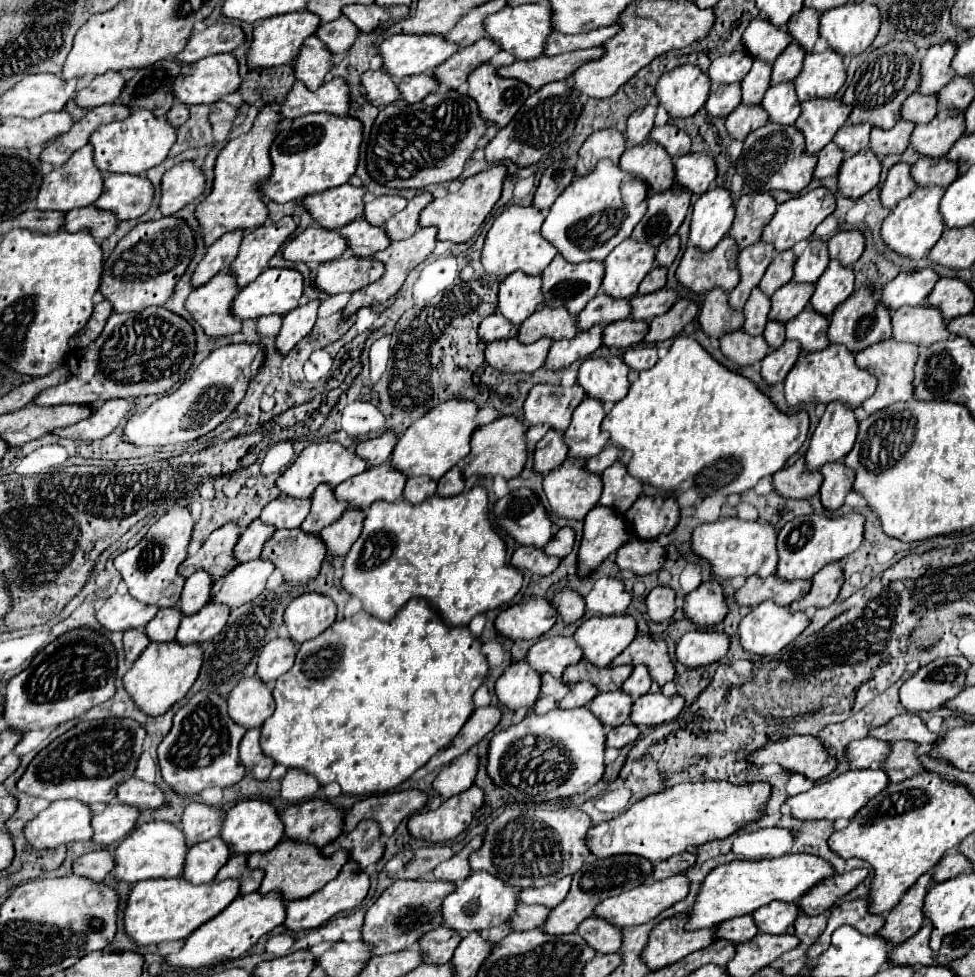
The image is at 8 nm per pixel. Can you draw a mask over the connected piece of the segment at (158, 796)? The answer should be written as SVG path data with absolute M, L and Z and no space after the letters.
M132 777L124 781L118 787L118 801L120 803L130 803L136 807L160 807L164 803L164 791L158 789L154 783L146 783L138 777Z

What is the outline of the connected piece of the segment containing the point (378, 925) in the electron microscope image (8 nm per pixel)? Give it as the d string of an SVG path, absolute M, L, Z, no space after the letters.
M394 881L378 901L368 909L362 925L362 941L372 947L372 955L396 953L402 949L416 947L418 939L442 925L442 901L454 891L452 883L446 881Z

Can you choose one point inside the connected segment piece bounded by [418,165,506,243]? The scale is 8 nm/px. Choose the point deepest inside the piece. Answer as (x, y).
(458, 216)

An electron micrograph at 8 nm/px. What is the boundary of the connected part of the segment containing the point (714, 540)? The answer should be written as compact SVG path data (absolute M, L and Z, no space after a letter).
M738 517L718 519L714 523L704 523L692 533L692 549L700 559L712 563L712 571L720 579L734 579L738 575L760 575L768 577L776 573L778 549L776 549L776 531L770 523L744 521Z

